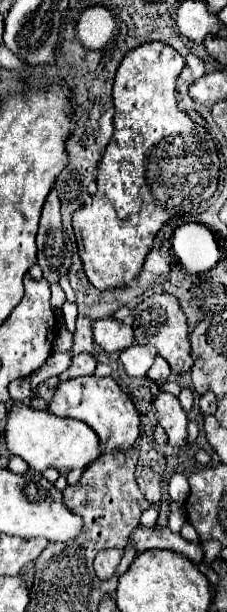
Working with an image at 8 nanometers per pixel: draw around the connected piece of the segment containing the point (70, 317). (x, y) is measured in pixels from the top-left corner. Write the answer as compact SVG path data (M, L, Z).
M66 301L62 306L62 313L65 319L65 325L68 331L74 333L75 323L78 316L78 310L76 303Z

